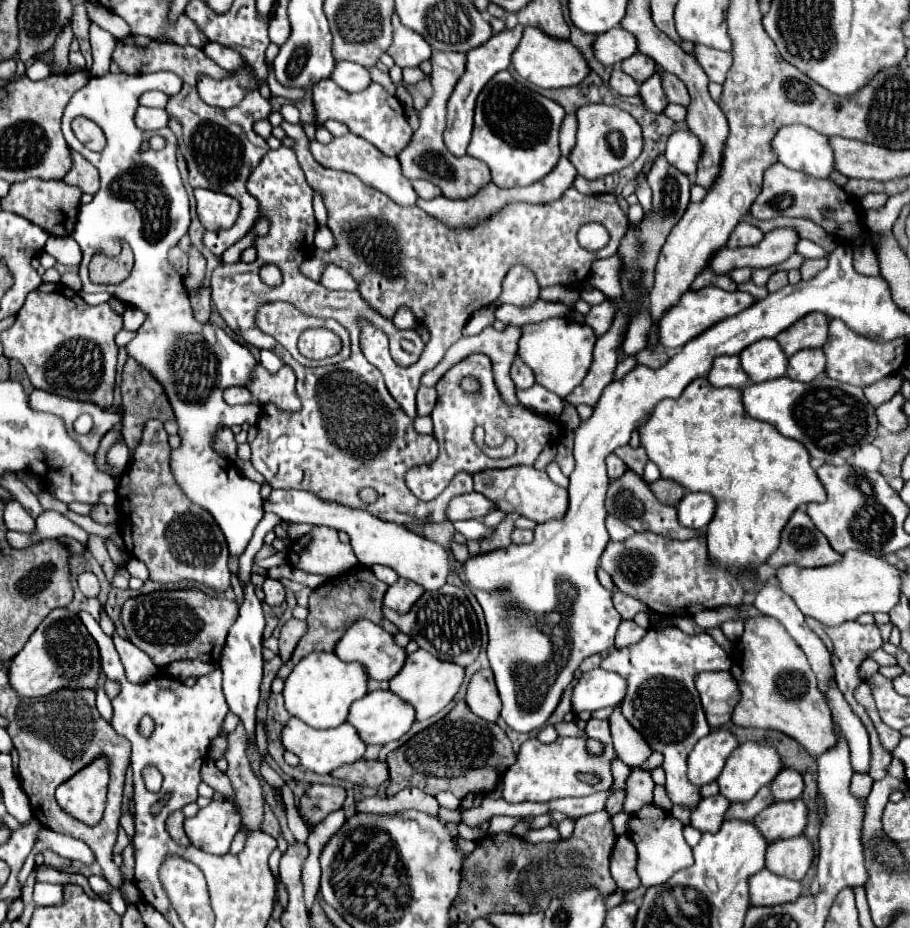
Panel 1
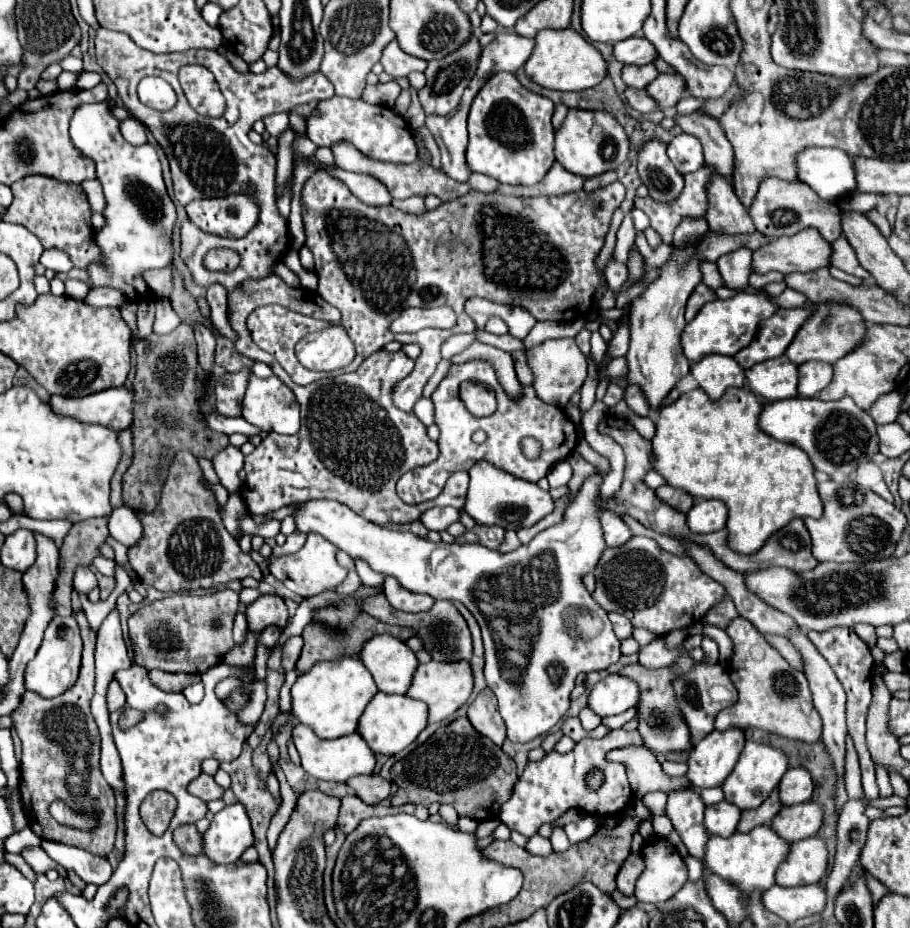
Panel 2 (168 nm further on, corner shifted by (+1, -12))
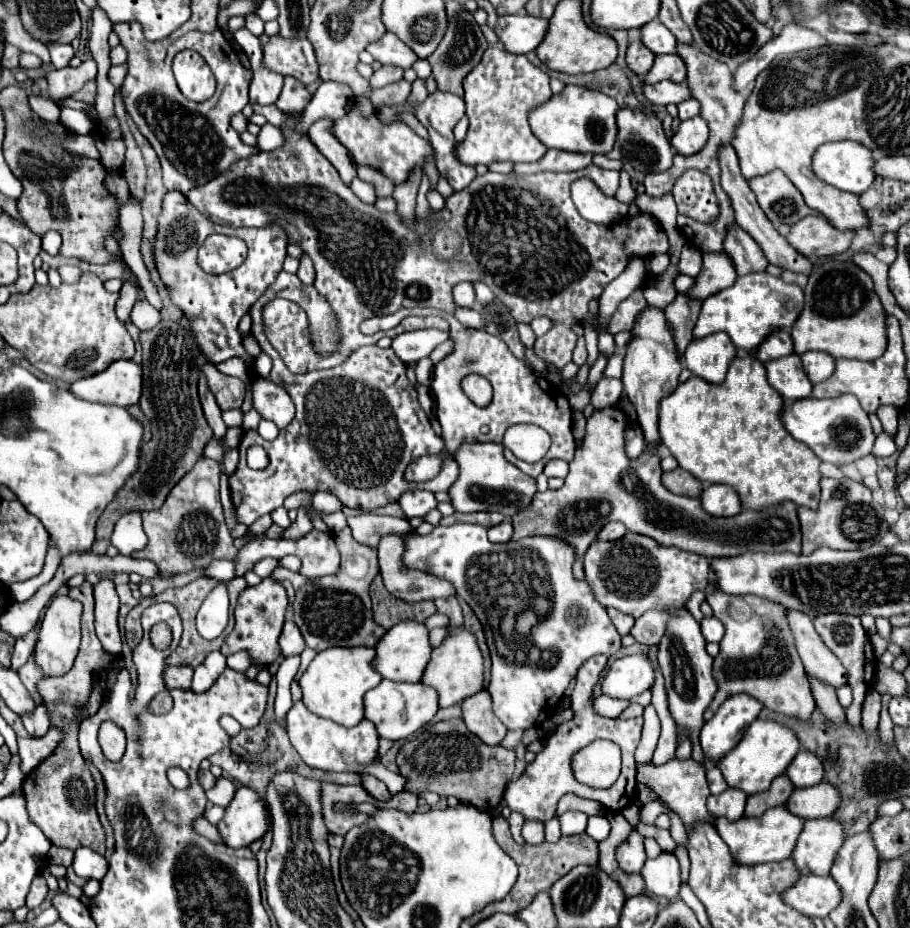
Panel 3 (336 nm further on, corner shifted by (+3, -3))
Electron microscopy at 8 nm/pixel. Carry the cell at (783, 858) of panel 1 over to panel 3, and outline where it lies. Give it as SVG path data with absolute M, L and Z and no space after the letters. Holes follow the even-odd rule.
M808 819L792 859L802 875L830 875L830 867L844 843L844 827L836 819Z

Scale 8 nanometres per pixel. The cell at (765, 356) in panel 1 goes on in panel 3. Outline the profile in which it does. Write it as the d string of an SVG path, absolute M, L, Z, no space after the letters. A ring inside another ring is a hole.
M788 355L764 365L768 371L768 383L784 397L786 403L794 403L812 395L814 385L810 383L798 355Z

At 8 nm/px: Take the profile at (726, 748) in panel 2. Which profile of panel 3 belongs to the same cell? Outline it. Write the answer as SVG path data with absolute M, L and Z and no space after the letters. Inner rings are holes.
M746 693L726 699L700 731L700 743L706 759L710 763L718 763L730 749L734 749L748 725L758 717L760 709L762 703Z

